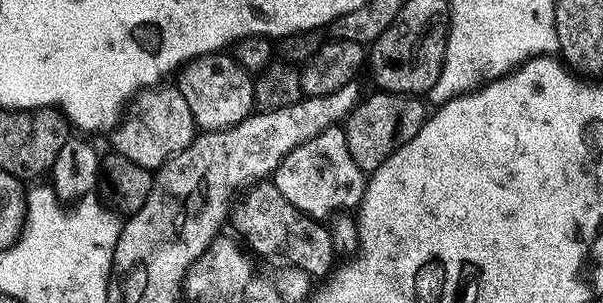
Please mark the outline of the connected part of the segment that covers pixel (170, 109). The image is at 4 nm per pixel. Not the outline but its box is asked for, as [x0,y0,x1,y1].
[110,84,197,171]

